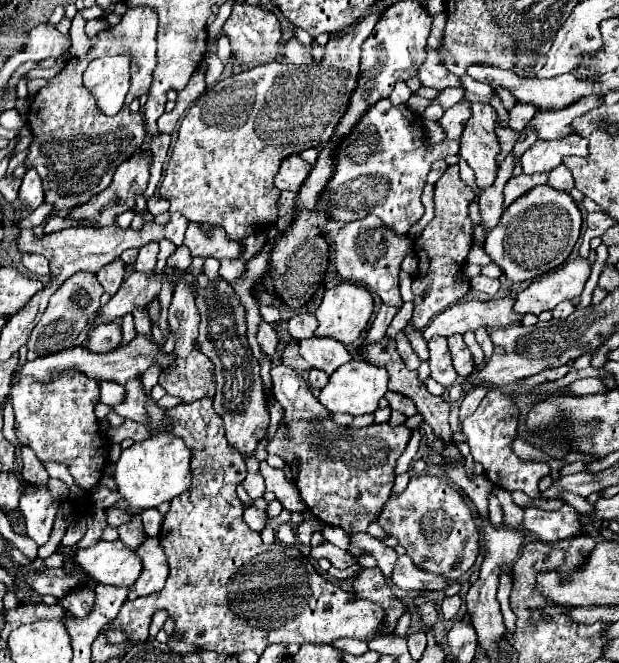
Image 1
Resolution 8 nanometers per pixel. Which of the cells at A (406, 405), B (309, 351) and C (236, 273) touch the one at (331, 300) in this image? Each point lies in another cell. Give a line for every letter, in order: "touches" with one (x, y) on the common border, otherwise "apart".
A: apart
B: touches (333, 338)
C: apart

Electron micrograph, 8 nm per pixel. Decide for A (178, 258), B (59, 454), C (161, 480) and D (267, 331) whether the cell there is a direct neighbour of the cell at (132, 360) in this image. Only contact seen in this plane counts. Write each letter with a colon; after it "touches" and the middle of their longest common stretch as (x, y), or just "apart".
A: apart
B: touches (55, 375)
C: apart
D: apart

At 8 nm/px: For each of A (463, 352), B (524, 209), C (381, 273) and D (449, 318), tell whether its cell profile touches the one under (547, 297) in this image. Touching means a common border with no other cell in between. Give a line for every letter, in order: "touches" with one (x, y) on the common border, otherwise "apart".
A: apart
B: touches (552, 270)
C: apart
D: touches (514, 310)

